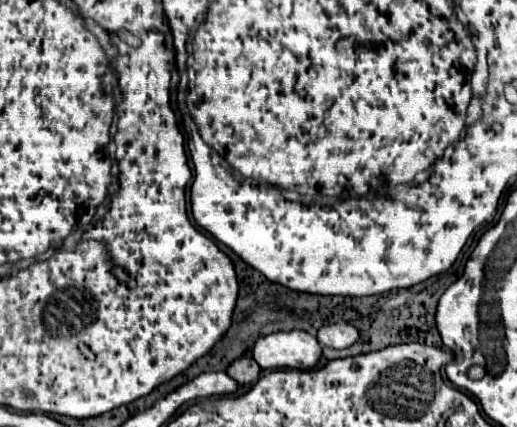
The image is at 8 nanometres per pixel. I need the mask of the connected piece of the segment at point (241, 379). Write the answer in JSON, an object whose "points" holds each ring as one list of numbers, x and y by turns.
{"points":[[240,357,232,361,226,369,226,373,240,385,250,385,260,377,260,367,252,357]]}

